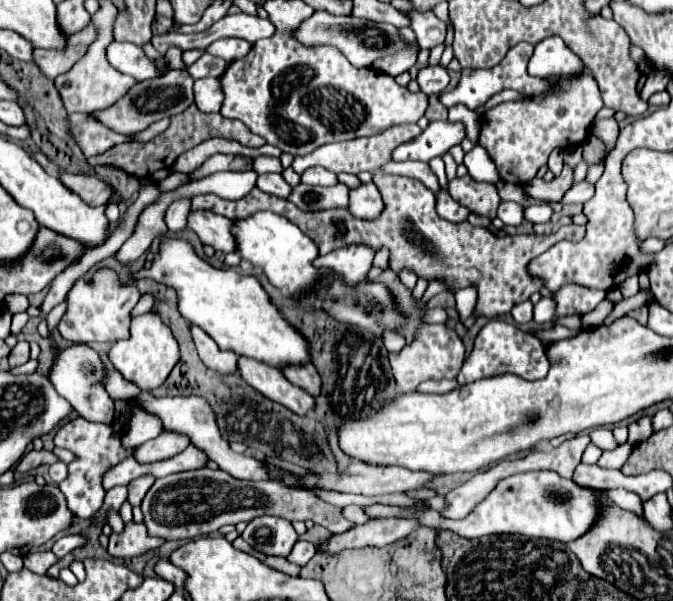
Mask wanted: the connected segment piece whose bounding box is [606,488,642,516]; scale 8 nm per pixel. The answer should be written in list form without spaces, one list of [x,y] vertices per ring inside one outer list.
[[[616,488],[616,490],[608,490],[606,496],[612,498],[614,504],[618,504],[620,508],[626,508],[626,510],[642,516],[642,502],[640,502],[640,496],[638,494],[628,492],[624,488]]]

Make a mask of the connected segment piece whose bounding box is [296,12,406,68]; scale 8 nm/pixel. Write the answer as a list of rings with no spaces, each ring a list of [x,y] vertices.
[[[314,12],[314,16],[304,20],[304,24],[296,32],[296,38],[306,46],[308,44],[310,46],[332,44],[356,68],[370,68],[374,60],[384,58],[384,56],[392,56],[392,54],[400,52],[402,48],[406,48],[404,40],[398,34],[398,28],[394,28],[392,24],[376,24],[370,20],[352,18],[352,16],[332,16],[328,12]]]

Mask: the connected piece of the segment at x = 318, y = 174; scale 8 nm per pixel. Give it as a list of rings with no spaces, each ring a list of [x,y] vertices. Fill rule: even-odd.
[[[308,168],[302,174],[302,182],[304,184],[312,184],[312,186],[334,186],[336,184],[336,174],[326,170],[326,168]]]

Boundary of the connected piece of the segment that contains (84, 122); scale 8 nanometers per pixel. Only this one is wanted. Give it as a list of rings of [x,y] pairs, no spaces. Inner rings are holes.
[[[70,114],[70,128],[74,128],[74,138],[80,144],[86,158],[98,156],[106,152],[114,144],[130,142],[132,138],[118,134],[110,128],[106,128],[100,120],[96,120],[92,114]]]

